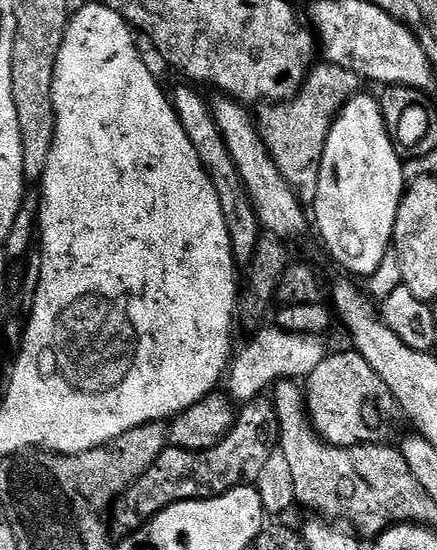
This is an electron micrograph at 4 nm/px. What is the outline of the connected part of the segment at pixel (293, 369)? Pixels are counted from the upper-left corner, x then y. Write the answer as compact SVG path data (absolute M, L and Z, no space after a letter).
M271 324L267 330L260 331L242 351L239 349L233 355L228 367L229 397L235 403L245 404L254 398L263 397L275 382L309 379L328 353L328 347L322 338L325 337L314 332L286 330L283 326Z

